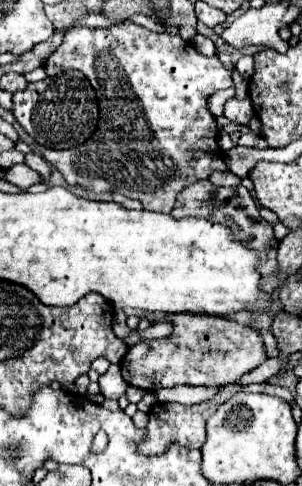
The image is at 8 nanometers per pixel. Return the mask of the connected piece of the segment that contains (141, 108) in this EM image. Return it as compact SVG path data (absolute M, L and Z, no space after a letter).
M122 22L110 28L70 28L64 34L62 44L46 60L44 68L48 76L56 76L70 68L80 70L98 98L100 118L92 138L70 150L40 148L44 160L58 168L70 186L82 186L94 192L120 192L142 202L144 210L170 214L180 190L210 178L216 170L228 172L224 152L220 152L218 146L216 118L208 110L208 98L214 92L232 86L232 70L228 70L218 56L200 54L180 36L170 36L168 32L156 34L144 26Z

